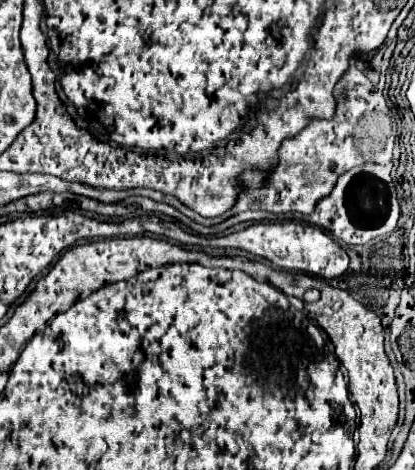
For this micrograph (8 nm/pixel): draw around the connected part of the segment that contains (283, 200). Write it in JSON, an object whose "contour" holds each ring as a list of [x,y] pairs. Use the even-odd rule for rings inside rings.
{"contour":[[[351,56],[345,76],[341,76],[341,82],[335,84],[333,96],[337,100],[337,108],[333,118],[309,120],[309,124],[299,134],[281,142],[277,168],[273,168],[273,176],[265,188],[257,188],[257,172],[245,172],[245,176],[241,176],[241,184],[245,184],[249,192],[241,192],[241,200],[237,200],[237,204],[219,218],[227,218],[245,210],[309,214],[323,196],[329,196],[341,172],[365,162],[391,162],[397,128],[381,92],[385,80],[369,76],[369,64],[365,64],[365,58],[367,56]]]}

